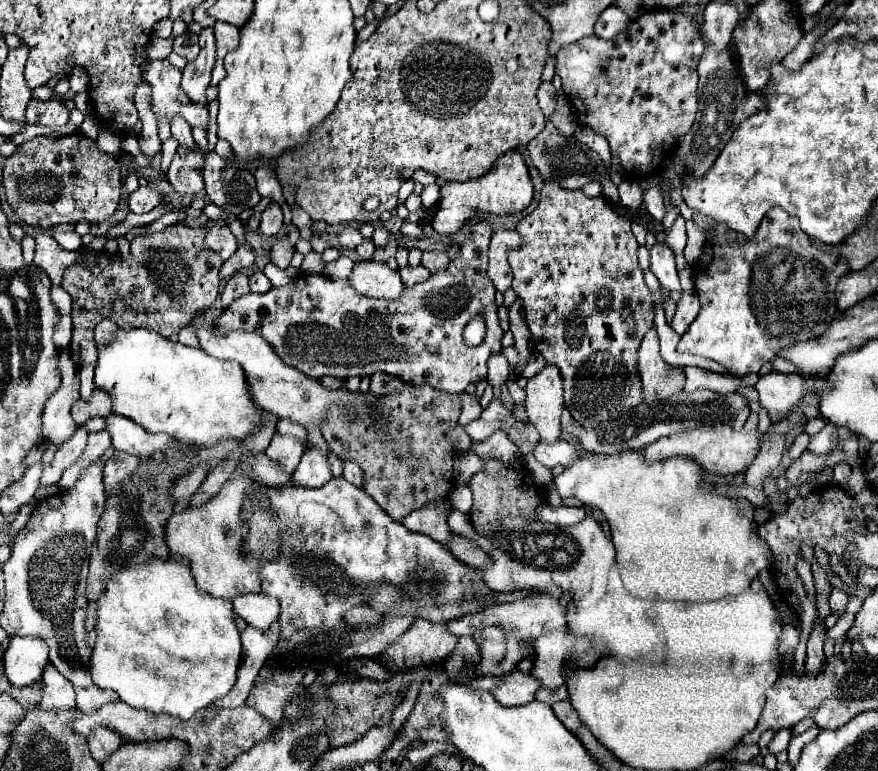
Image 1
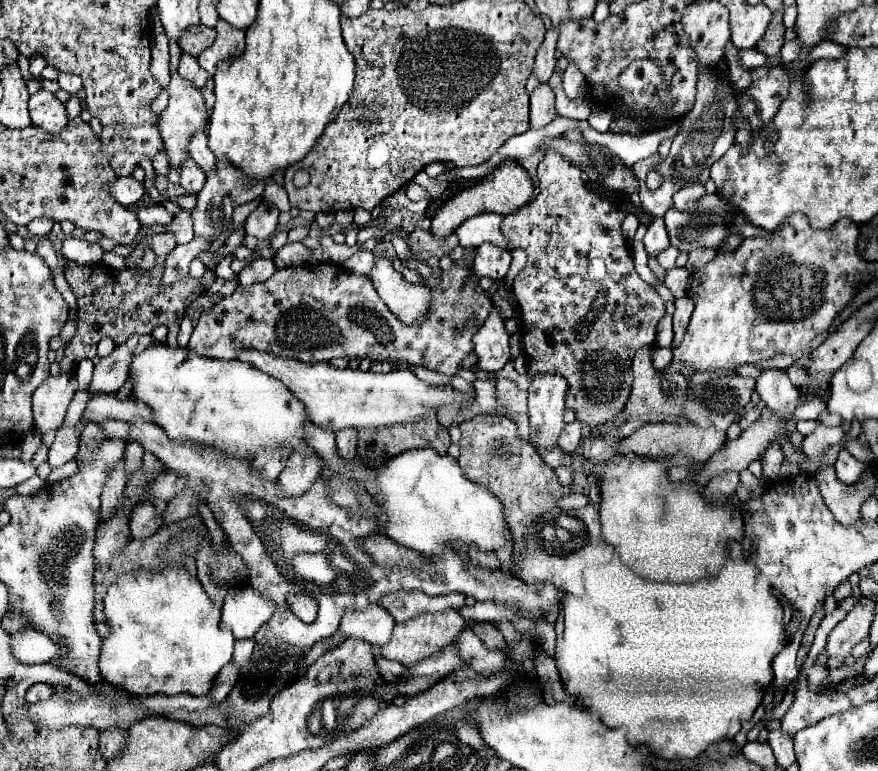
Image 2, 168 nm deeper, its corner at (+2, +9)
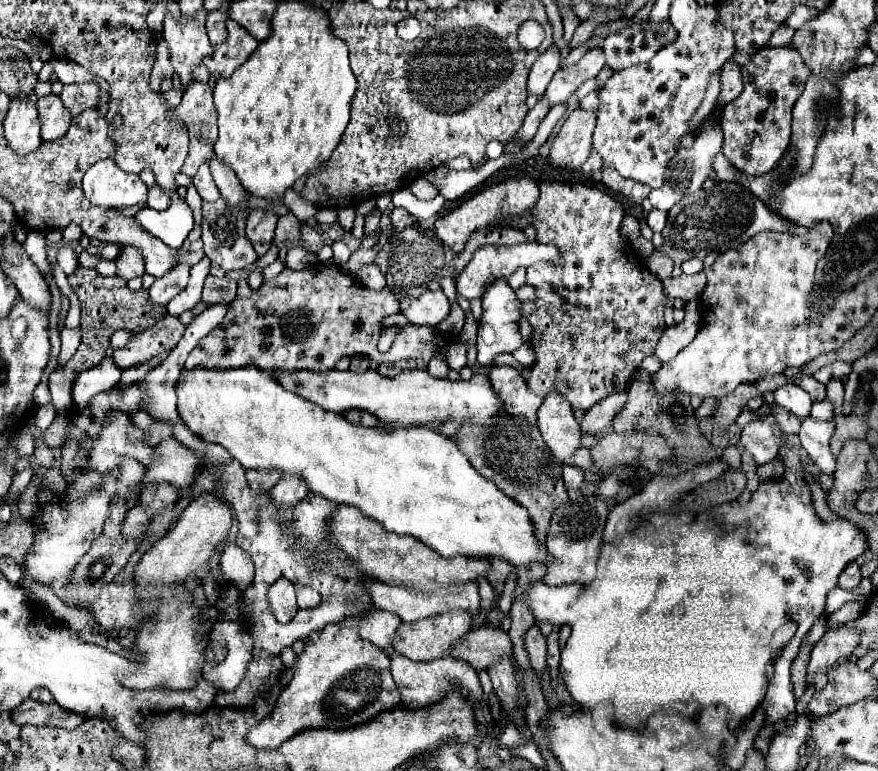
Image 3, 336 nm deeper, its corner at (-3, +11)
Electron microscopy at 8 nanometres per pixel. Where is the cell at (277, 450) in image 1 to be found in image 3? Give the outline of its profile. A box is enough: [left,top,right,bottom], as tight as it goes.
[247,471,279,493]

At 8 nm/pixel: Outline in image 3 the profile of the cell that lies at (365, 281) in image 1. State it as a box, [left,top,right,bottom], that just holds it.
[401,289,449,327]

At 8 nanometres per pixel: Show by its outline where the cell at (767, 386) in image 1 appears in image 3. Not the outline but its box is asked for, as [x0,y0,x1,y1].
[775,383,811,419]

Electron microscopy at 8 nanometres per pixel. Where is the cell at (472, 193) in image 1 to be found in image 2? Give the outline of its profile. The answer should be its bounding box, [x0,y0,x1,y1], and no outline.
[430,159,534,237]

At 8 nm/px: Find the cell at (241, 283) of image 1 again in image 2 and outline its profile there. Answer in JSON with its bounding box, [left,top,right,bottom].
[210,279,238,297]

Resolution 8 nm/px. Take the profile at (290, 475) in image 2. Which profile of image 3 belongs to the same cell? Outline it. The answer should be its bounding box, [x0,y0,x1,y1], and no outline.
[269,475,309,505]

